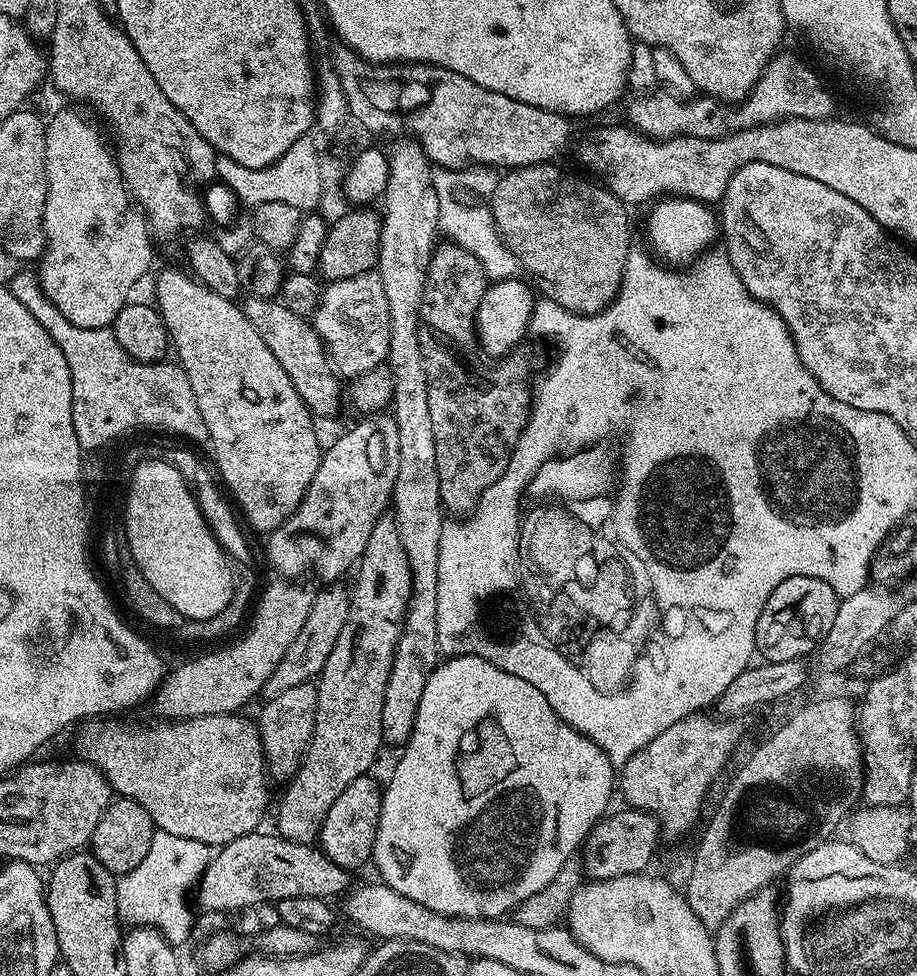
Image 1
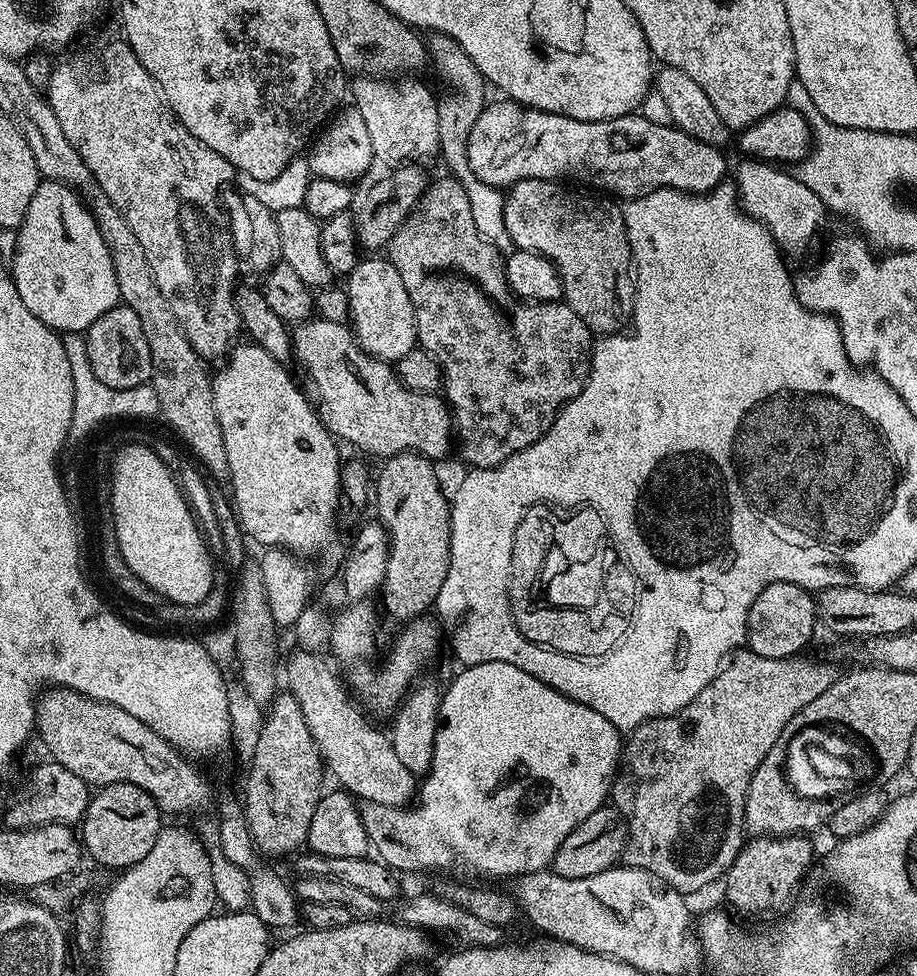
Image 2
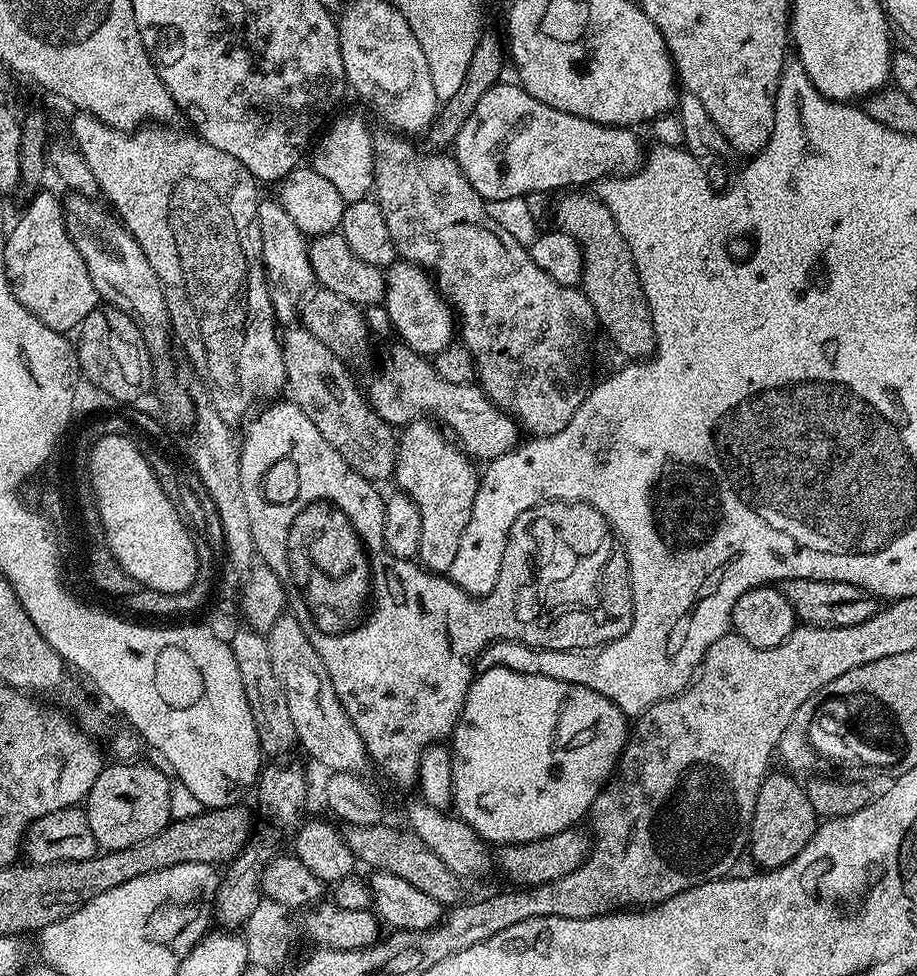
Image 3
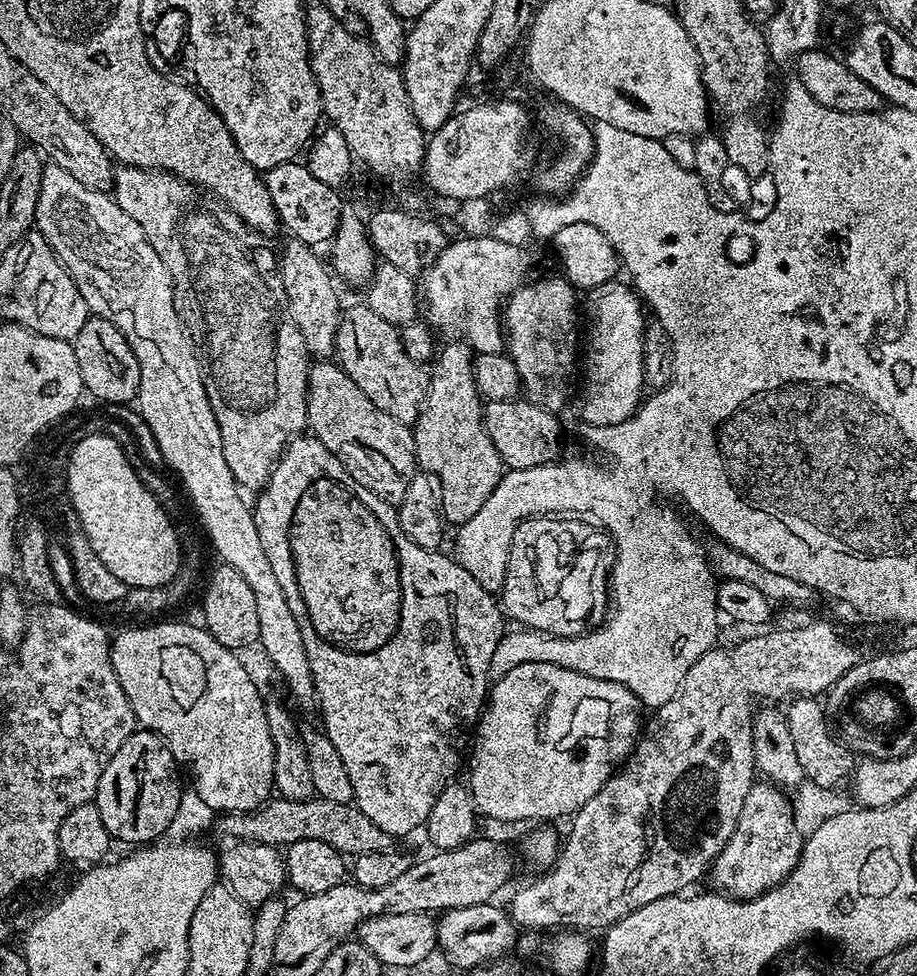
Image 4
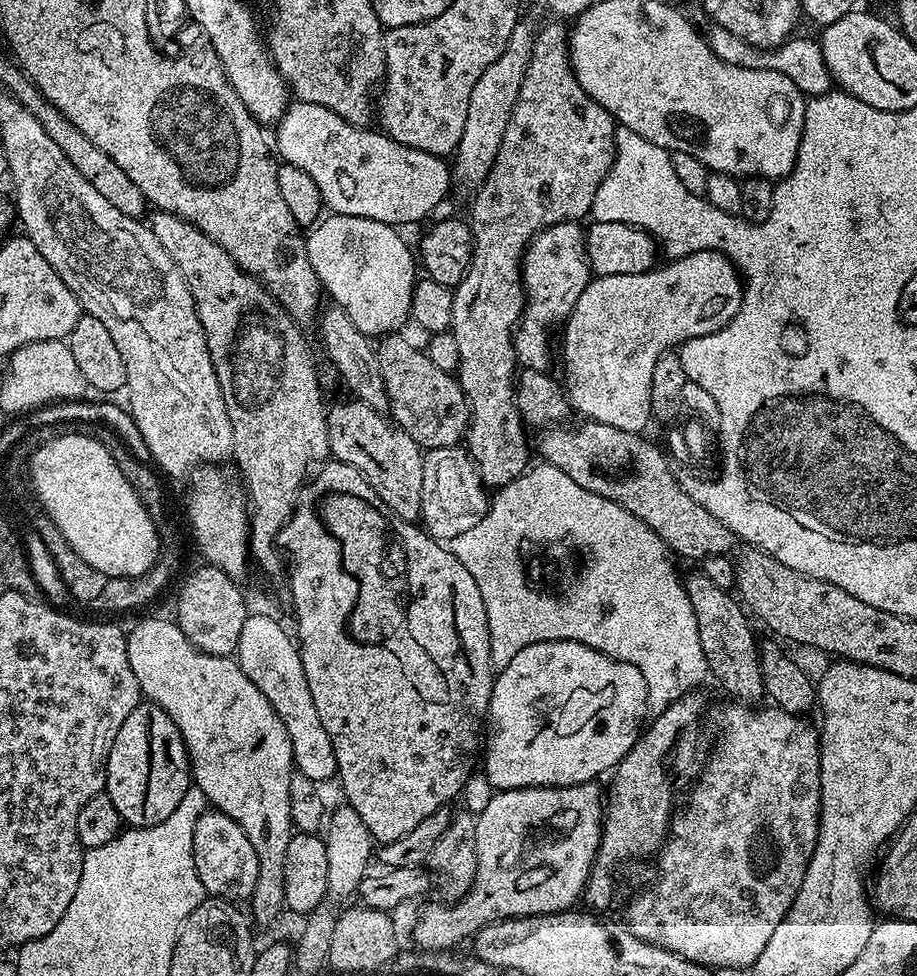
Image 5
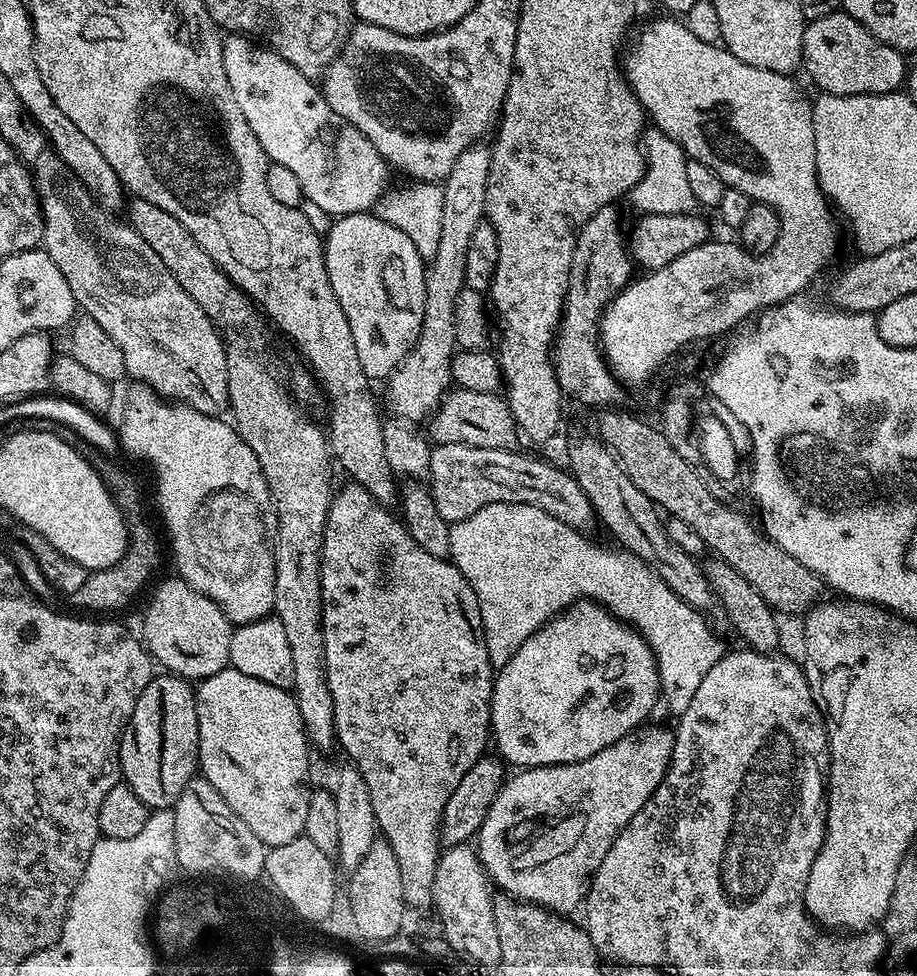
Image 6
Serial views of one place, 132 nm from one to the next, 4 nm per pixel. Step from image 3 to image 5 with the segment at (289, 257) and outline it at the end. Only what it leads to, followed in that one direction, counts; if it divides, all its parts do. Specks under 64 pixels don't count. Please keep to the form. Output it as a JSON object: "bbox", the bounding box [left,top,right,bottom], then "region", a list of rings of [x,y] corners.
{"bbox":[318,305,388,412],"region":[[[331,305],[321,313],[318,320],[320,324],[320,338],[327,356],[340,374],[350,394],[376,412],[388,412],[388,395],[385,382],[382,381],[380,363],[377,360],[375,347],[371,339],[359,331],[350,316],[337,305]]]}

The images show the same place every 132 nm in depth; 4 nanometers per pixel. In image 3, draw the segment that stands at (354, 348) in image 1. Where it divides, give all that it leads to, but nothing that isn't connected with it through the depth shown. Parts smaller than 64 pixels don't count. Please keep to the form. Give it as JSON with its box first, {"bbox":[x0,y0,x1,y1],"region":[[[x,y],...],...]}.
{"bbox":[382,259,458,357],"region":[[[397,259],[396,263],[387,269],[382,305],[389,312],[392,330],[399,343],[405,344],[418,355],[435,357],[437,352],[453,343],[454,333],[458,328],[454,313],[448,301],[436,291],[431,275],[416,264]]]}

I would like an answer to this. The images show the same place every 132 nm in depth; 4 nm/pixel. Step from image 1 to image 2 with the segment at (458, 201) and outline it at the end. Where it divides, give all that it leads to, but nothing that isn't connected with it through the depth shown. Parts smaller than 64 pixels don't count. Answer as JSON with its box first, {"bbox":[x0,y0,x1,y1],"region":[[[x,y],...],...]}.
{"bbox":[426,34,514,254],"region":[[[432,34],[427,37],[426,47],[430,57],[431,67],[436,67],[436,72],[440,75],[440,80],[448,84],[452,93],[445,100],[441,99],[438,104],[438,134],[440,135],[439,155],[444,155],[444,160],[448,163],[448,168],[455,179],[461,181],[466,190],[466,198],[470,198],[470,214],[474,214],[474,226],[478,234],[482,234],[486,239],[492,241],[501,253],[507,254],[513,251],[514,245],[510,234],[504,225],[502,215],[502,196],[497,189],[491,188],[486,182],[482,182],[477,176],[472,175],[468,165],[468,139],[470,130],[474,122],[478,122],[478,114],[482,114],[486,97],[484,88],[486,81],[484,75],[470,62],[470,54],[454,42],[454,38]]]}

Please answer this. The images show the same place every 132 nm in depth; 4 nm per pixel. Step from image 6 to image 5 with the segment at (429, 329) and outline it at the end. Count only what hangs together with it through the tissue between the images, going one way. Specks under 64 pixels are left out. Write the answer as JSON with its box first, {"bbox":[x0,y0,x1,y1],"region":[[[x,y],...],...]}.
{"bbox":[451,18,538,190],"region":[[[528,18],[518,21],[514,26],[514,34],[510,34],[510,42],[506,42],[506,50],[502,50],[500,57],[490,62],[486,70],[482,70],[482,78],[474,82],[474,90],[470,90],[470,106],[466,110],[466,126],[462,130],[462,138],[458,142],[454,163],[451,165],[457,185],[475,190],[490,174],[498,158],[498,150],[502,150],[502,138],[506,138],[506,126],[510,126],[510,114],[514,114],[514,102],[518,102],[522,80],[526,78],[537,31],[538,24],[534,21]]]}

